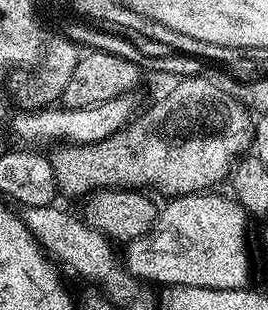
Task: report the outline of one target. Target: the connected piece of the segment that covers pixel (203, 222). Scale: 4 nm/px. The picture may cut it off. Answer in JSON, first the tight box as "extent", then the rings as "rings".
{"extent":[123,193,250,291],"rings":[[[198,193],[195,195],[179,195],[168,200],[166,207],[160,208],[157,224],[153,226],[153,230],[148,235],[139,237],[135,241],[131,241],[124,248],[123,262],[126,268],[141,281],[151,279],[155,283],[173,283],[177,287],[202,287],[203,289],[231,289],[232,291],[240,291],[248,288],[249,283],[249,219],[250,216],[237,202],[236,198],[225,195],[213,195],[217,193]]]}

